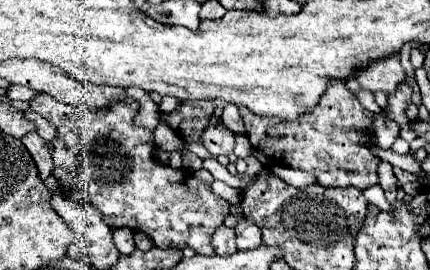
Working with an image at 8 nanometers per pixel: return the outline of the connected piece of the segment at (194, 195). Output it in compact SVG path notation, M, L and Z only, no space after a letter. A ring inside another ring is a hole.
M40 92L30 102L30 108L38 114L42 114L58 132L54 144L54 178L60 184L60 190L64 196L74 198L82 204L96 206L102 214L108 226L122 228L128 226L132 230L142 230L148 236L152 236L154 244L160 248L184 248L190 246L198 254L214 254L214 248L210 244L212 232L223 224L224 218L230 212L230 202L216 196L208 182L198 180L194 174L182 170L182 168L170 168L166 164L160 164L154 156L150 156L150 132L148 128L142 128L134 124L140 106L134 98L126 98L120 102L114 102L110 108L100 110L88 110L82 106L70 106L54 96Z

